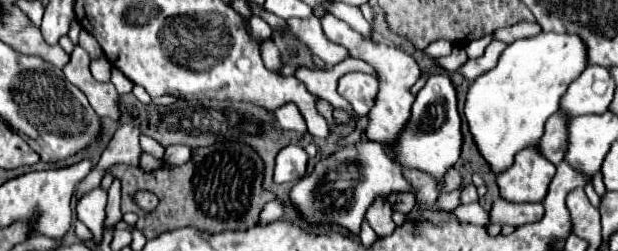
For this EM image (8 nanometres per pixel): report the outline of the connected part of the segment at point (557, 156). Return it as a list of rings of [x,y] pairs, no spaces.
[[[555,112],[547,120],[545,134],[539,140],[539,150],[553,164],[561,164],[563,158],[565,158],[565,152],[567,152],[567,126],[569,126],[569,116],[565,116],[563,112]]]

